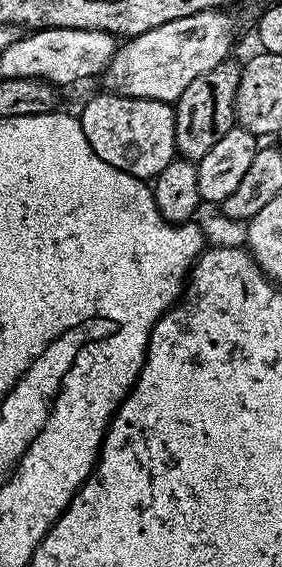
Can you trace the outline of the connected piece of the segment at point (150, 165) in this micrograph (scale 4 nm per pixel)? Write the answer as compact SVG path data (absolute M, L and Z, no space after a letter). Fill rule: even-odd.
M104 90L84 106L78 118L97 158L109 162L109 166L117 166L117 170L133 174L139 180L150 181L159 176L161 170L176 159L175 109L165 102L121 96L118 92Z

